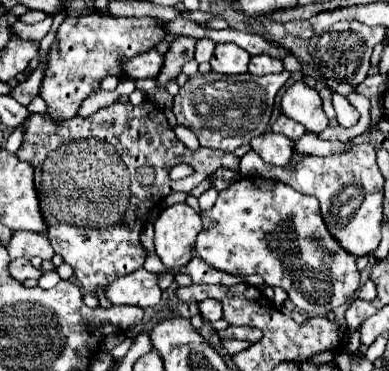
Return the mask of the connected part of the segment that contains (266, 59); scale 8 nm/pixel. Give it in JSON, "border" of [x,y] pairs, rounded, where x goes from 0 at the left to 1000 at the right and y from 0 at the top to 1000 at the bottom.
{"border":[[[650,148],[640,164],[640,197],[645,202],[692,202],[692,197],[722,197],[733,181],[717,159],[692,148]]]}

